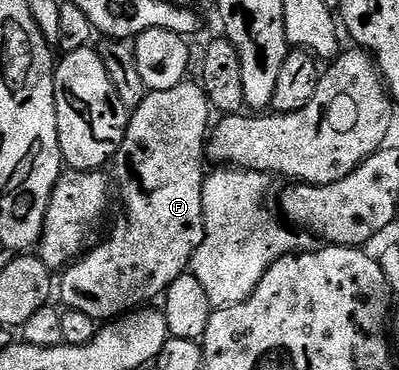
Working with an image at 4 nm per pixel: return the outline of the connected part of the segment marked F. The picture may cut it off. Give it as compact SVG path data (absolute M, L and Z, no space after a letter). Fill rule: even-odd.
M186 81L175 85L171 89L163 89L162 91L149 91L145 100L135 108L132 108L129 116L129 124L127 125L127 133L121 142L121 149L117 152L112 160L111 170L112 178L115 180L115 191L121 194L121 203L125 206L125 219L121 219L113 227L109 239L105 239L101 244L90 246L76 261L64 268L63 274L59 279L59 299L65 302L64 306L71 311L79 313L87 313L87 317L98 321L112 321L120 316L129 314L144 308L153 298L164 296L165 291L171 285L171 281L175 281L180 275L186 274L190 270L191 264L194 262L199 245L205 239L205 214L203 213L203 185L207 176L207 136L211 131L211 119L209 123L209 115L211 116L211 108L209 99L205 95L205 88L197 81Z

